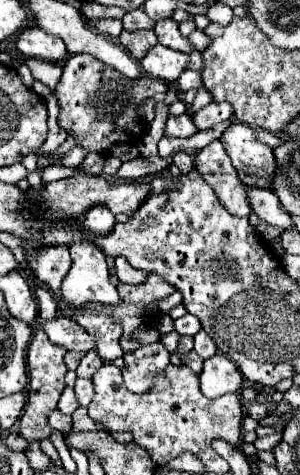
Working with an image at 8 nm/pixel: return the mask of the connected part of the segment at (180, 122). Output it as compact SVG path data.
M181 114L181 116L169 116L167 118L167 130L165 136L177 136L177 138L189 138L195 136L199 130L195 128L193 120L189 114Z

